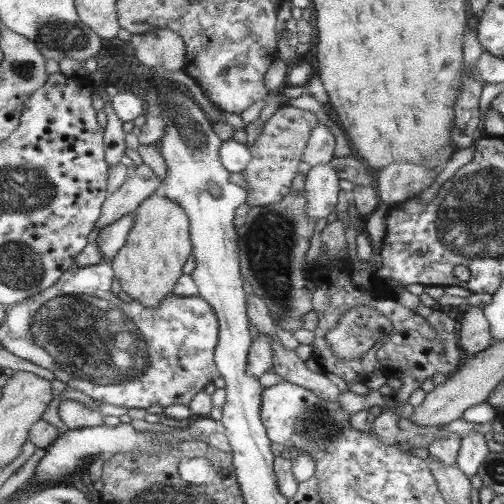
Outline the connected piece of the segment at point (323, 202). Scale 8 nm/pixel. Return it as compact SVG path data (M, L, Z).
M327 163L311 167L304 177L307 217L314 222L325 219L335 209L340 178Z

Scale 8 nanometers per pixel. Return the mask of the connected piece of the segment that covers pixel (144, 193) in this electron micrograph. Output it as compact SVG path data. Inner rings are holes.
M145 163L137 165L131 170L129 180L104 203L97 229L103 230L125 216L134 215L138 204L160 190L162 184L157 174Z

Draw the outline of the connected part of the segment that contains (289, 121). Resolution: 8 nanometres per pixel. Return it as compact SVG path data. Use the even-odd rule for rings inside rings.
M284 104L273 111L271 117L263 124L258 137L248 147L251 159L245 169L240 172L249 186L249 190L246 190L247 200L244 201L249 207L279 203L281 198L290 193L291 180L301 161L301 154L317 123L313 113L289 104Z

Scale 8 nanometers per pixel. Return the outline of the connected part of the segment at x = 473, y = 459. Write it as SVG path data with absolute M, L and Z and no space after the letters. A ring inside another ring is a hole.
M469 432L460 437L460 447L457 453L455 467L463 475L471 477L489 453L483 435L479 432Z

